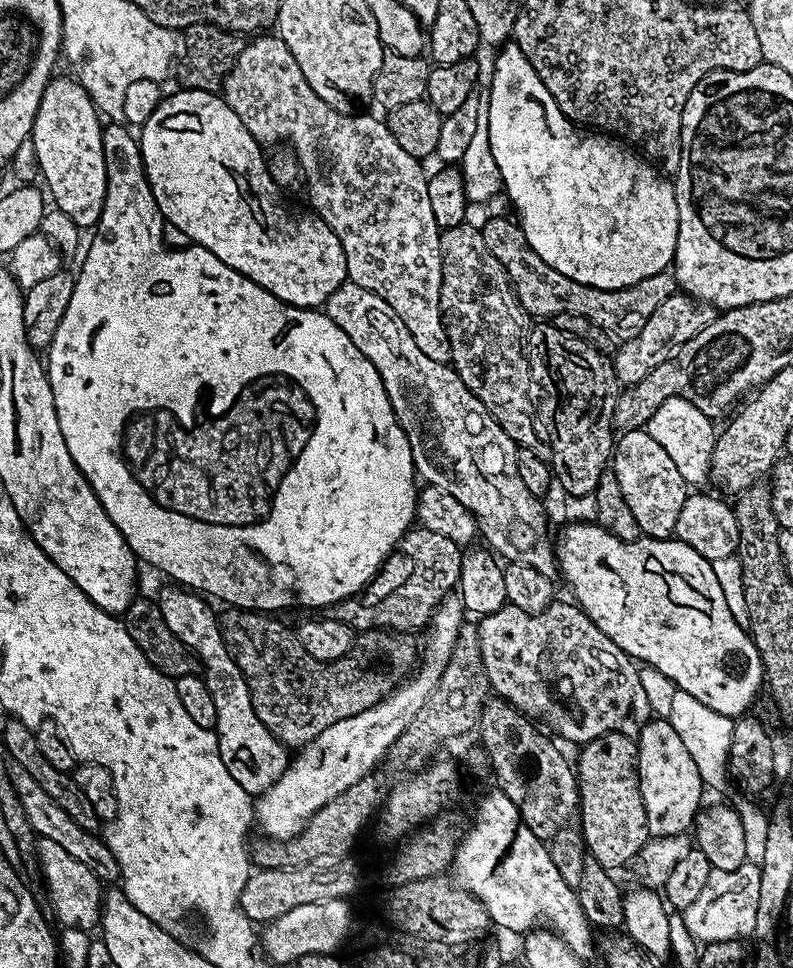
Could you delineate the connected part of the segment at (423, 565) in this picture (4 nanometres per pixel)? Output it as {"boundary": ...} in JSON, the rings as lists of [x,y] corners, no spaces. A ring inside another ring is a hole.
{"boundary":[[[413,527],[360,593],[332,605],[331,619],[346,622],[354,630],[415,633],[431,621],[441,600],[459,585],[461,555],[461,545],[434,534],[434,530]]]}

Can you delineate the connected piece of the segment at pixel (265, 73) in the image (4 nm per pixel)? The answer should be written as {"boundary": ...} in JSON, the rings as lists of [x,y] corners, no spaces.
{"boundary":[[[260,34],[253,40],[256,40],[253,44],[252,41],[245,43],[244,49],[238,54],[238,58],[234,62],[231,74],[224,79],[222,85],[224,100],[234,110],[234,114],[238,114],[238,118],[242,118],[242,126],[246,126],[246,130],[250,130],[250,134],[260,145],[276,144],[272,146],[280,146],[283,145],[280,144],[283,140],[289,144],[285,145],[295,156],[297,162],[300,163],[303,183],[305,185],[308,183],[308,200],[312,203],[309,204],[311,211],[324,219],[324,224],[330,226],[333,237],[340,243],[341,253],[346,258],[348,280],[366,290],[370,290],[378,298],[382,298],[382,302],[386,302],[386,306],[390,306],[390,310],[394,310],[394,314],[403,322],[406,330],[410,330],[410,338],[414,338],[418,350],[422,350],[422,354],[426,354],[426,358],[434,358],[434,362],[448,364],[452,359],[452,351],[450,350],[448,335],[444,329],[444,317],[440,311],[440,291],[442,290],[440,233],[442,229],[436,224],[434,210],[430,210],[428,176],[423,168],[425,165],[421,161],[415,160],[410,154],[406,154],[406,150],[402,150],[402,146],[398,146],[398,142],[394,142],[394,134],[390,134],[387,123],[383,119],[375,120],[372,116],[360,116],[364,114],[345,114],[334,110],[326,102],[322,102],[322,98],[318,98],[318,94],[314,94],[314,90],[310,90],[310,82],[306,82],[298,62],[294,62],[294,54],[290,54],[286,42],[280,39],[279,35]]]}

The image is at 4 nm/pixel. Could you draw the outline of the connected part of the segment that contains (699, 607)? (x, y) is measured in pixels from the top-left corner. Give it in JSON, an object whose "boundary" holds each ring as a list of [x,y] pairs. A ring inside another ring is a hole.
{"boundary":[[[595,522],[565,523],[559,531],[561,531],[560,537],[557,535],[554,540],[559,575],[561,577],[564,575],[565,582],[572,587],[573,597],[571,596],[571,599],[588,615],[590,622],[594,622],[594,626],[598,626],[598,630],[602,630],[602,634],[606,634],[606,638],[610,638],[610,642],[614,642],[614,646],[621,648],[624,653],[632,657],[633,661],[641,662],[640,660],[645,660],[654,671],[661,672],[672,683],[672,686],[686,691],[699,702],[702,702],[703,705],[708,706],[710,710],[717,711],[718,714],[740,718],[749,711],[747,708],[751,706],[752,699],[765,687],[762,658],[755,648],[755,642],[749,636],[749,629],[738,623],[730,612],[726,595],[722,592],[722,586],[718,584],[717,575],[714,574],[712,569],[713,561],[702,558],[702,554],[698,554],[698,550],[686,546],[682,541],[675,538],[667,540],[651,538],[620,540]]]}

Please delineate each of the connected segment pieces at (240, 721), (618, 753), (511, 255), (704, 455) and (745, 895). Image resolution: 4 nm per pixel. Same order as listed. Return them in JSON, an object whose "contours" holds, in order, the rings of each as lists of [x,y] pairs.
{"contours":[[[[183,586],[171,587],[160,592],[160,613],[162,618],[166,618],[166,626],[170,626],[176,637],[191,652],[196,653],[202,665],[206,690],[210,690],[210,698],[214,698],[214,710],[218,710],[214,731],[218,736],[222,762],[226,762],[226,770],[230,770],[234,782],[238,782],[242,790],[249,794],[264,792],[274,786],[274,782],[278,782],[287,770],[290,763],[289,749],[282,741],[276,740],[272,731],[262,726],[258,714],[254,714],[246,678],[242,678],[242,670],[238,670],[230,650],[226,650],[217,613],[212,613],[213,605],[195,591]]],[[[611,732],[594,738],[579,752],[580,761],[574,764],[580,789],[578,827],[584,833],[587,855],[609,870],[631,865],[650,839],[636,769],[636,740]]],[[[507,215],[490,218],[488,223],[481,228],[480,233],[494,258],[502,262],[502,266],[508,275],[508,281],[512,283],[512,291],[520,299],[520,304],[529,317],[540,316],[536,318],[551,318],[569,312],[590,318],[594,326],[602,326],[606,334],[614,342],[623,342],[634,338],[646,322],[650,322],[650,314],[666,302],[666,298],[677,295],[678,285],[675,275],[671,271],[665,270],[654,274],[650,278],[642,278],[629,288],[619,288],[618,290],[598,290],[590,286],[582,286],[566,274],[558,274],[554,266],[546,266],[538,254],[526,242],[524,232],[520,229],[519,223]]],[[[666,398],[658,410],[649,418],[646,431],[666,454],[670,454],[670,459],[674,466],[678,466],[678,474],[682,474],[685,484],[695,486],[695,484],[709,483],[712,475],[712,455],[718,435],[718,428],[713,417],[702,414],[694,402],[686,402],[686,398]]],[[[745,862],[738,870],[718,870],[713,868],[706,887],[689,908],[683,909],[684,928],[700,940],[701,945],[714,942],[744,940],[752,936],[754,917],[758,915],[758,882],[760,869]]]]}

